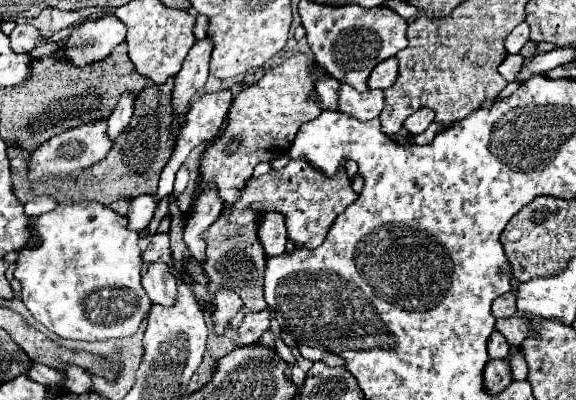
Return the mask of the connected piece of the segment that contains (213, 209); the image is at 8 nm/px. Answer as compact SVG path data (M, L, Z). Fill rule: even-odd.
M207 184L203 194L199 196L197 204L191 210L191 216L187 218L183 242L185 242L191 258L199 264L205 262L205 246L207 246L201 236L221 216L223 208L225 208L223 202L215 196L215 188L211 188L211 184Z

